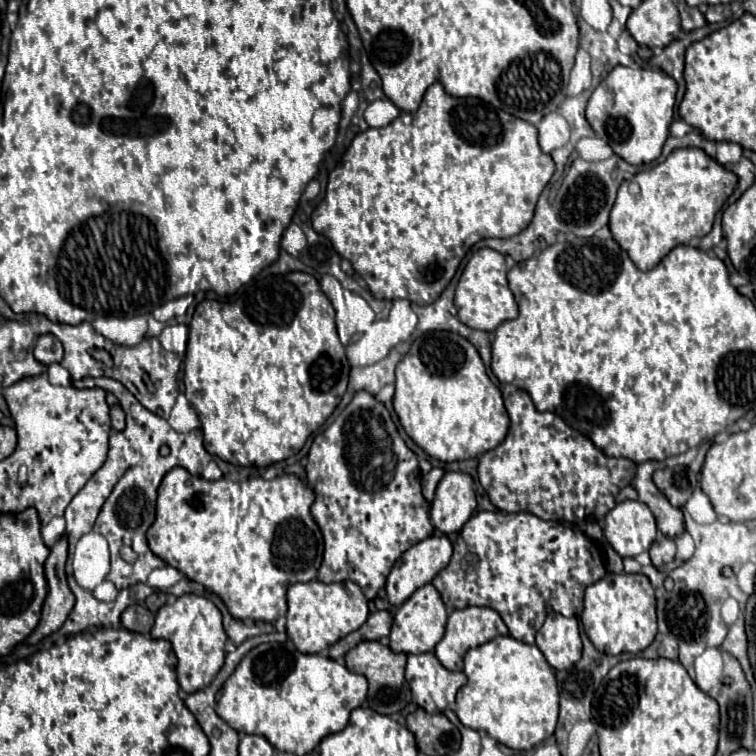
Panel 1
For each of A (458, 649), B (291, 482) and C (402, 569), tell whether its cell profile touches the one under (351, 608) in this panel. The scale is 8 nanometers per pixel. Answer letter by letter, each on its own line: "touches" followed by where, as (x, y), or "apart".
A: apart
B: touches (288, 589)
C: apart

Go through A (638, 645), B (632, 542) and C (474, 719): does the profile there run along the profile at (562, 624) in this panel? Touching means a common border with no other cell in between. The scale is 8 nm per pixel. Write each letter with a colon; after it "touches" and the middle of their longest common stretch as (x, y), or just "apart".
A: touches (580, 625)
B: apart
C: touches (544, 657)

